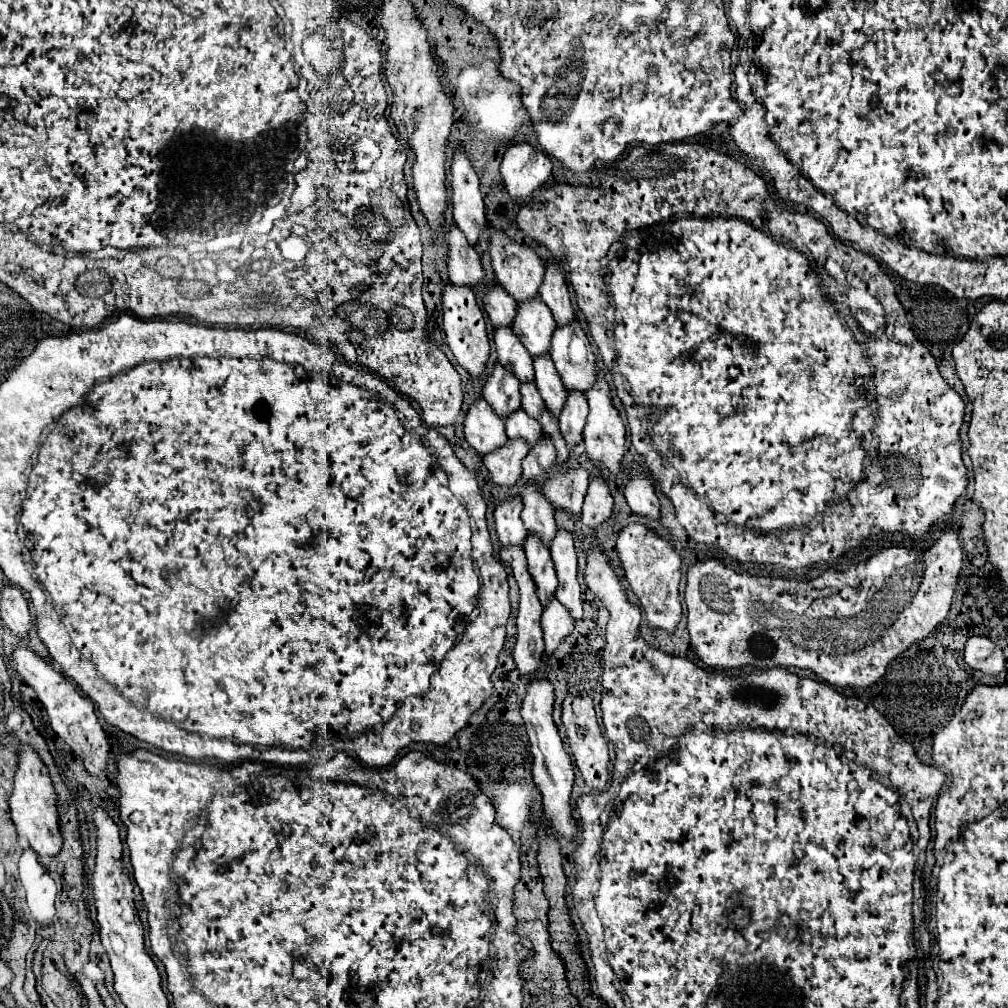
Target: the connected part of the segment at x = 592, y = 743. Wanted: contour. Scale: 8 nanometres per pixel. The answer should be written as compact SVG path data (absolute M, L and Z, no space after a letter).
M567 697L563 701L563 725L567 729L567 737L569 737L569 747L571 747L571 755L575 759L577 769L581 771L583 779L587 785L591 785L597 791L605 791L609 787L609 751L607 751L607 739L603 737L599 725L597 725L597 717L595 717L595 709L589 697Z

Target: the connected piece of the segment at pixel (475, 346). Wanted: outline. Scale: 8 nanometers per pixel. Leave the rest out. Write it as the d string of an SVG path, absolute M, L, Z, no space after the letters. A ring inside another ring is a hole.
M447 285L447 291L443 291L443 331L445 341L451 353L455 355L455 361L473 377L481 379L485 375L485 365L489 361L489 339L485 333L485 319L483 313L475 301L475 293L467 287L455 287Z

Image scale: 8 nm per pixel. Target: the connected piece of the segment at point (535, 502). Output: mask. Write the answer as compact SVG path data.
M527 483L521 487L523 497L523 513L521 521L525 523L529 533L535 533L545 547L551 547L551 541L557 533L557 525L553 519L553 507L547 503L543 491L537 483Z

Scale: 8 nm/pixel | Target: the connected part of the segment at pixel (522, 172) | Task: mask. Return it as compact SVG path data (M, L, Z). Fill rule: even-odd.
M527 143L509 147L501 163L505 191L513 199L529 199L551 177L551 167L549 157Z

